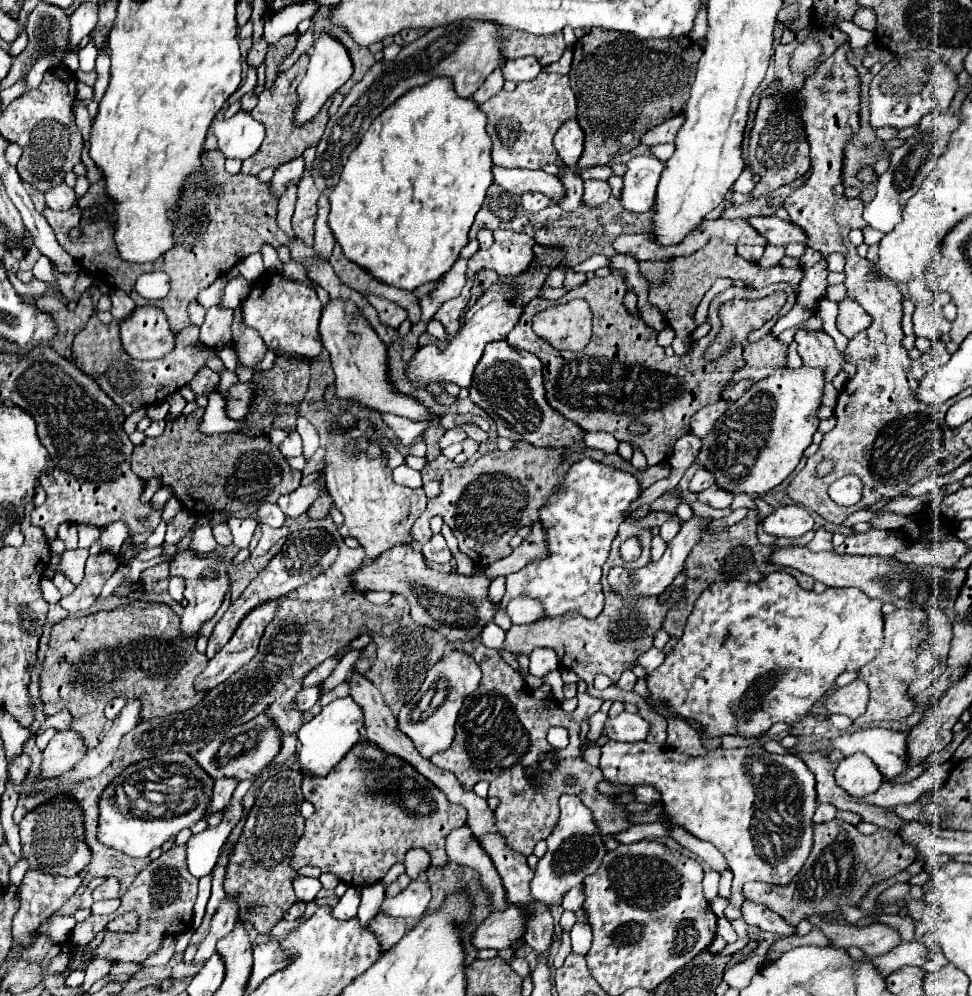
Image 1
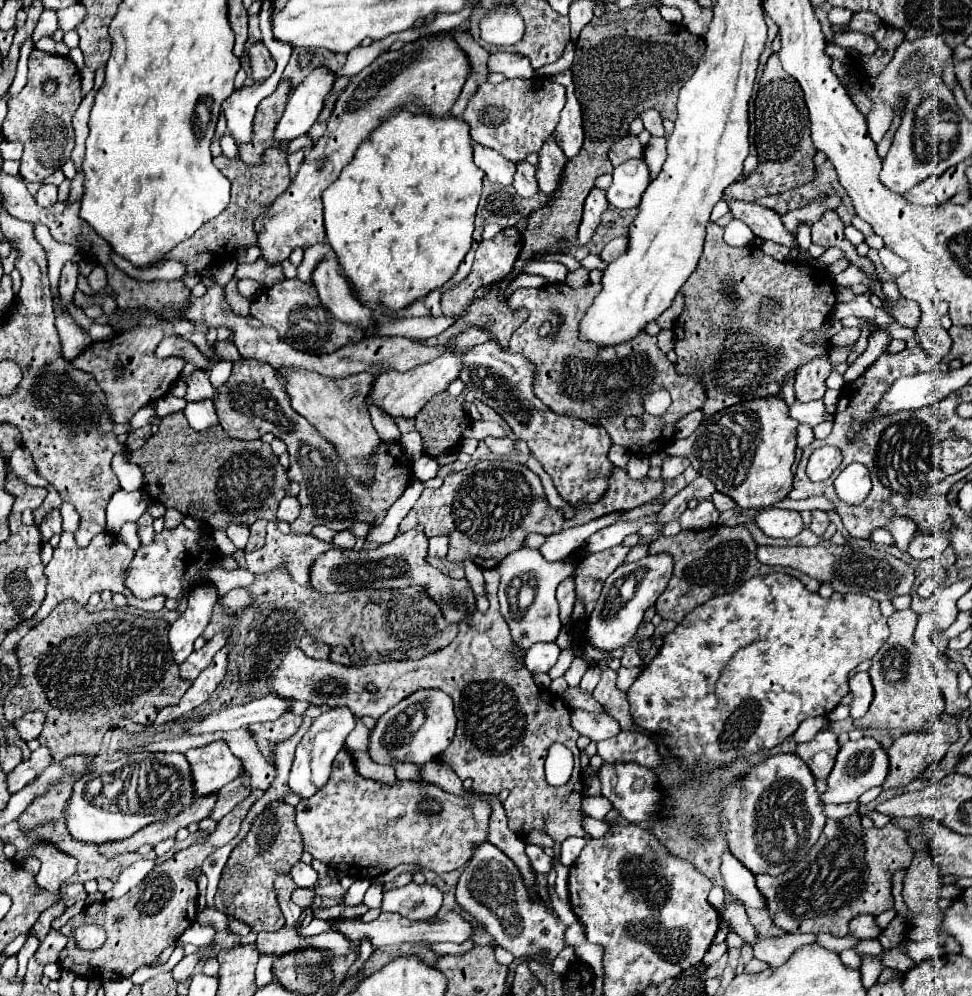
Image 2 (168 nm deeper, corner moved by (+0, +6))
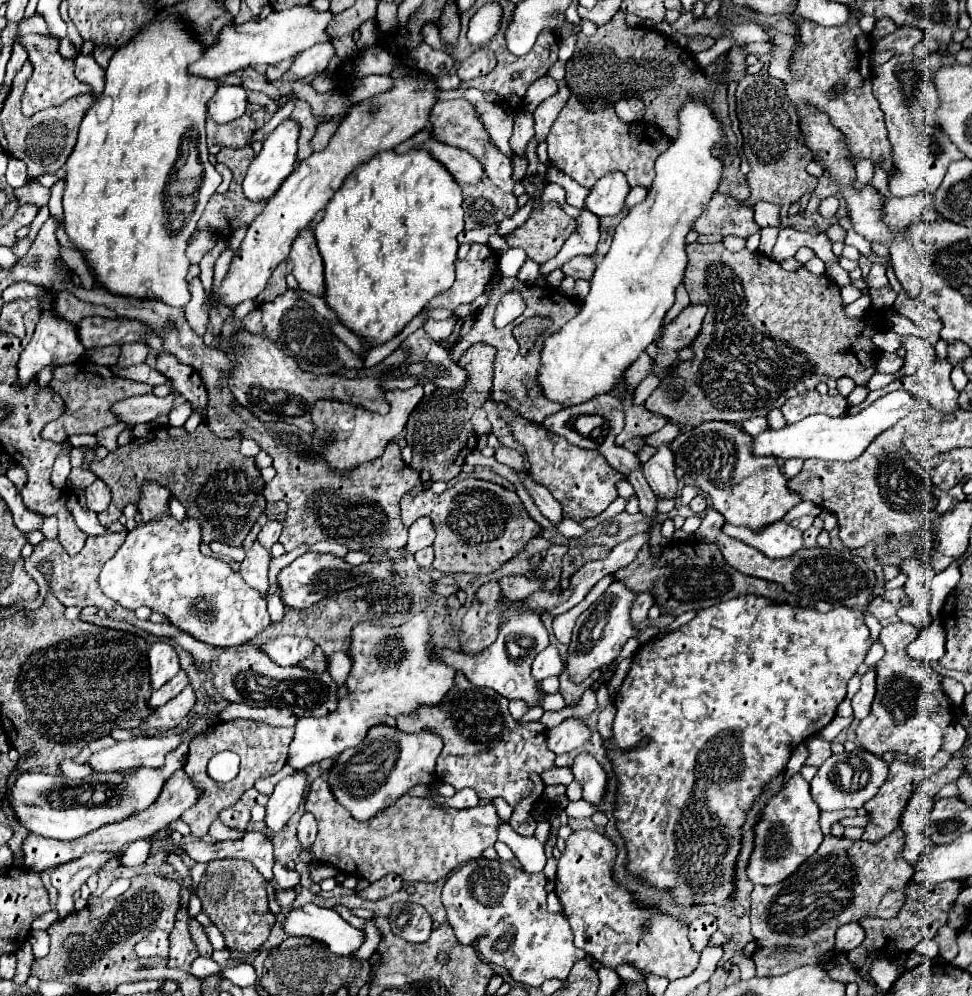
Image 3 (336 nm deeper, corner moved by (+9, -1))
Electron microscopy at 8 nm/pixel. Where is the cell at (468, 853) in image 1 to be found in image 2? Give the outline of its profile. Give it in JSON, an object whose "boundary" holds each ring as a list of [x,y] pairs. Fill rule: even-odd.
{"boundary":[[[489,842],[475,846],[473,858],[467,862],[457,882],[457,902],[463,910],[475,916],[475,920],[495,938],[497,946],[509,950],[515,958],[529,956],[539,962],[551,962],[565,948],[563,934],[567,926],[545,910],[543,900],[529,900],[515,864]],[[541,952],[547,952],[547,956],[541,958]]]}

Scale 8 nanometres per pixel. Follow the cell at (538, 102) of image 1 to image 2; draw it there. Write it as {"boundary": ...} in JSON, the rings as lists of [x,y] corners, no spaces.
{"boundary":[[[533,76],[529,80],[513,78],[501,84],[485,82],[469,100],[463,120],[471,126],[471,138],[477,144],[497,150],[511,162],[525,162],[527,154],[539,154],[543,144],[553,136],[559,112],[565,106],[565,86]]]}

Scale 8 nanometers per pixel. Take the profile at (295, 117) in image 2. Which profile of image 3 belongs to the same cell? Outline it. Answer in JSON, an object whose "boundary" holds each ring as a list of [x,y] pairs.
{"boundary":[[[284,119],[270,135],[268,139],[264,141],[264,147],[262,151],[254,157],[254,161],[250,163],[248,167],[248,173],[246,173],[246,179],[242,183],[242,189],[244,189],[244,195],[250,199],[250,201],[268,201],[278,189],[280,185],[284,183],[284,179],[294,171],[294,165],[296,165],[296,141],[298,141],[298,125],[296,121],[292,119]]]}

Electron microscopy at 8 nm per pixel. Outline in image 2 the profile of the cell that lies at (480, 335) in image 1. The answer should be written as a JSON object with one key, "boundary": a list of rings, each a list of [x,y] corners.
{"boundary":[[[471,326],[467,328],[465,332],[457,334],[455,338],[451,338],[445,346],[443,346],[443,352],[441,356],[437,356],[435,360],[427,362],[427,364],[421,364],[421,366],[415,366],[413,370],[407,370],[407,372],[397,372],[397,370],[387,370],[385,374],[381,374],[375,382],[375,388],[371,390],[371,400],[373,404],[377,404],[379,408],[383,408],[389,416],[403,416],[403,418],[413,418],[427,400],[431,400],[437,392],[443,392],[449,388],[449,384],[453,380],[459,378],[459,372],[461,372],[461,358],[463,354],[473,348],[473,346],[479,346],[483,342],[489,340],[489,334],[485,334],[485,330],[477,330],[477,326]]]}

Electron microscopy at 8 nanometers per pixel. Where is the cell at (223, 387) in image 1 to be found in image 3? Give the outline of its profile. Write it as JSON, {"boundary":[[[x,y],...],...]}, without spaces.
{"boundary":[[[194,277],[190,281],[190,293],[192,293],[192,301],[184,307],[184,313],[186,313],[186,321],[190,323],[190,327],[202,337],[206,333],[206,327],[208,327],[208,311],[204,307],[204,299],[206,299],[206,293],[204,293],[204,287],[202,287],[202,281],[198,277]]]}

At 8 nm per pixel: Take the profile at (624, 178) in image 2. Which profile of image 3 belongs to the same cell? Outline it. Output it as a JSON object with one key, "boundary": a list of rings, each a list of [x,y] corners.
{"boundary":[[[618,171],[608,173],[602,179],[598,179],[596,185],[590,187],[584,207],[598,217],[618,215],[624,209],[624,199],[626,199],[628,191],[630,191],[630,187],[622,173],[618,173]]]}

